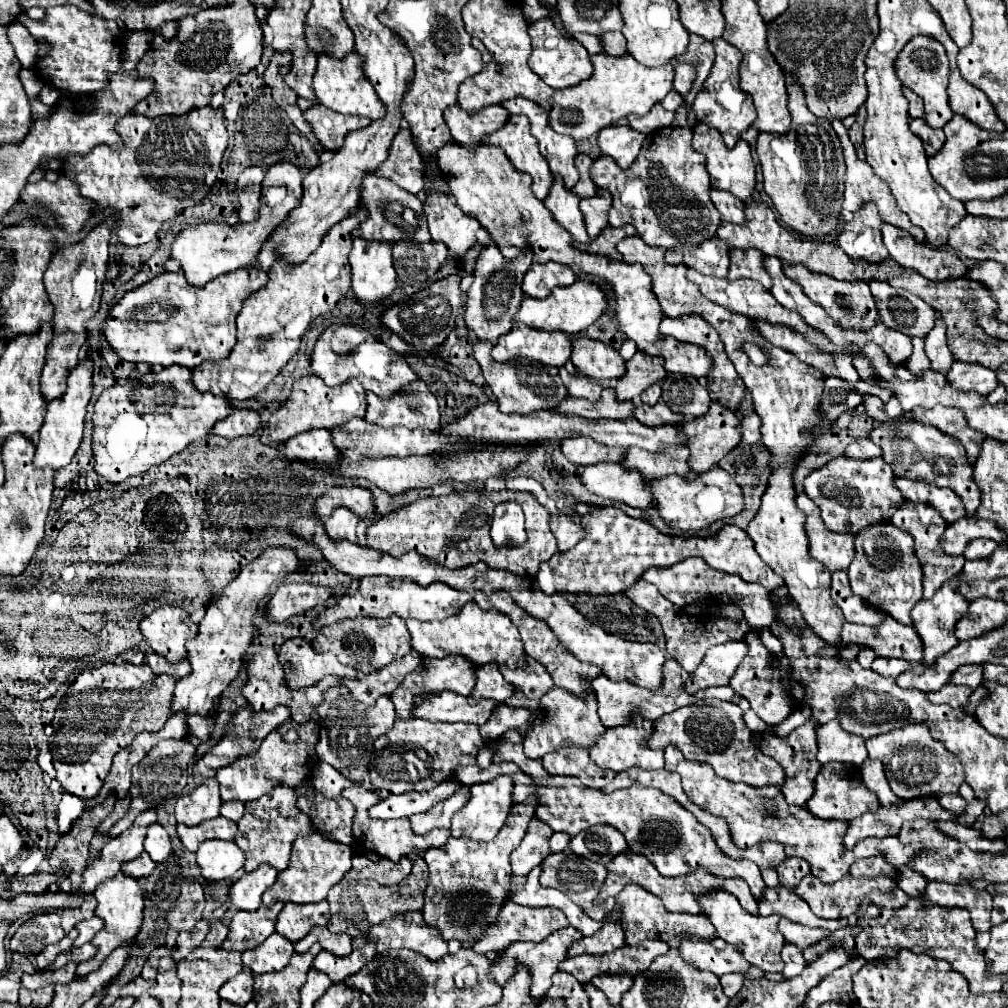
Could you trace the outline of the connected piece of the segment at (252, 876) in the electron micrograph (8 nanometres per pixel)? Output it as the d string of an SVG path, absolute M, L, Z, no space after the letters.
M263 863L259 865L259 869L245 873L241 879L237 879L229 889L229 897L239 909L255 911L261 905L261 895L275 883L275 879L277 871L271 865Z

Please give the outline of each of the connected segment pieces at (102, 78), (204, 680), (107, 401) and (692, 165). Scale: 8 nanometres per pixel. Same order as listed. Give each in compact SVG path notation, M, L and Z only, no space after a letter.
M59 5L45 9L45 17L41 21L33 21L23 13L19 23L23 23L39 43L45 41L51 47L37 63L39 77L45 85L69 93L95 93L105 89L111 75L121 69L123 35L115 21L89 15L75 5Z
M269 547L259 559L251 561L235 581L231 581L223 595L217 601L211 601L205 617L199 625L199 633L195 639L187 643L187 659L191 663L191 673L177 681L173 699L171 699L171 713L183 711L185 715L199 715L209 717L215 709L215 701L225 691L225 687L237 677L243 655L253 645L255 627L251 623L257 603L271 593L271 587L279 583L285 575L299 569L299 561L293 549L289 547Z
M153 373L141 375L137 379L127 379L125 383L115 383L111 389L105 389L95 403L93 413L93 459L95 459L95 473L105 481L117 485L127 477L137 477L139 473L147 473L153 465L159 465L181 453L189 443L203 439L211 433L213 421L219 417L227 417L231 405L227 405L225 397L199 393L197 389L179 391L167 381L155 381Z
M667 127L647 135L643 149L633 161L631 169L619 169L615 159L609 155L601 155L599 159L593 161L591 165L593 183L601 189L607 189L613 197L613 205L609 209L609 225L623 227L629 223L637 229L639 237L647 245L663 249L673 249L677 243L701 243L715 237L715 229L719 227L721 215L711 205L711 199L705 201L701 199L699 189L701 185L709 185L709 173L705 169L705 157L691 147L691 137L693 131L689 127Z

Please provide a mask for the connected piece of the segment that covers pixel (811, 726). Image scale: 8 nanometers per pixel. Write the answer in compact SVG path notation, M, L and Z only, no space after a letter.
M811 717L811 721L803 723L801 727L797 727L793 733L789 733L783 739L781 737L763 737L763 735L757 737L757 745L763 749L763 753L773 757L785 769L787 781L783 783L783 795L789 805L805 805L811 799L811 795L815 793L815 777L821 769L821 763L817 761L817 735L815 735L817 727L819 727L819 723Z

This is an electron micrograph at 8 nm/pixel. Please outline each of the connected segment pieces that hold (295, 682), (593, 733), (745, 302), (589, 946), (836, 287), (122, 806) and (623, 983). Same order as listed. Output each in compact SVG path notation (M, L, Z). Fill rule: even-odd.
M300 637L287 639L281 645L278 657L291 689L311 687L327 675L359 679L357 669L341 665L333 653L317 655L311 642Z
M583 681L583 691L587 697L577 697L577 695L569 693L567 689L553 687L541 697L537 717L529 725L527 735L523 739L525 755L529 759L541 759L545 753L549 753L551 749L559 749L559 745L563 745L563 743L589 749L595 743L595 737L599 737L599 733L603 733L603 723L599 721L599 715L597 715L595 697L591 693L591 687L585 681Z
M689 271L687 277L689 277L693 283L699 285L701 293L703 293L707 299L711 299L713 303L717 303L717 305L721 305L721 307L725 307L725 309L729 309L729 311L741 313L741 315L745 315L745 317L749 317L749 319L761 317L761 319L767 319L767 321L771 321L771 323L775 323L775 325L777 325L777 323L789 325L791 329L795 329L795 331L799 331L799 333L807 333L807 339L809 339L809 341L815 341L815 345L823 345L823 349L833 349L833 345L831 345L829 341L825 341L823 333L815 333L815 329L811 329L811 327L807 327L807 325L803 323L803 319L799 317L799 313L787 311L783 305L779 305L779 303L775 301L775 297L773 297L761 283L757 283L757 281L751 281L751 279L729 281L729 279L707 277L707 275L701 275L701 273L697 273L697 271Z
M609 919L605 925L591 937L581 937L569 947L569 955L605 955L619 949L625 943L625 931L621 927L621 919Z
M785 265L783 267L785 275L793 281L797 281L801 287L803 287L803 293L819 303L823 309L827 309L827 313L839 321L839 325L843 325L845 329L871 329L871 325L875 325L875 319L877 319L877 313L875 313L875 299L871 297L871 291L869 291L869 285L865 281L855 281L855 283L849 283L849 281L837 281L829 275L823 275L823 273L813 273L809 271L807 267L803 265Z
M127 797L121 799L121 801L117 801L113 813L111 813L111 815L109 815L101 825L99 825L99 829L101 829L103 833L107 833L107 831L109 831L109 829L111 829L111 827L113 827L113 825L115 825L115 823L125 815L125 813L127 813L127 809L129 809L129 799L127 799Z
M601 973L601 975L597 975L597 977L593 979L593 985L595 985L597 989L601 989L613 1005L619 1005L621 995L623 995L625 991L629 991L631 985L633 985L633 975L629 975L629 973L621 973L621 975Z

